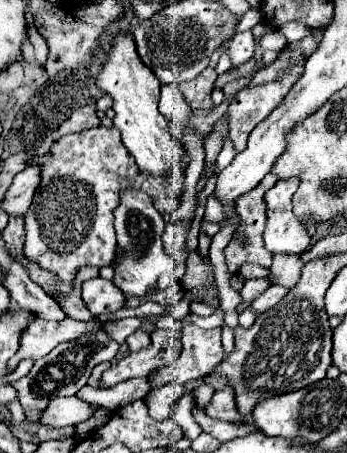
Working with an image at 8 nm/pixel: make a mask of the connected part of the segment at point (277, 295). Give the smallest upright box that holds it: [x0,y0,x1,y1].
[251,284,289,314]

